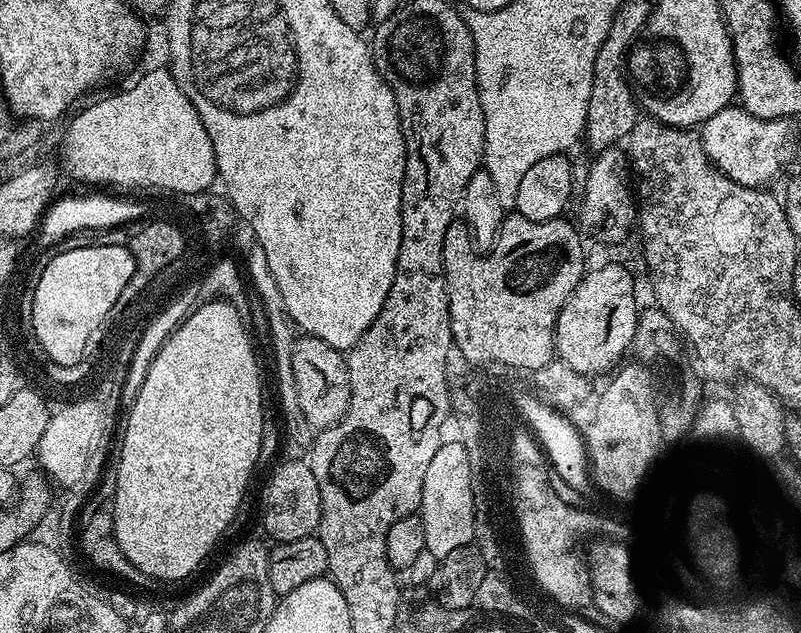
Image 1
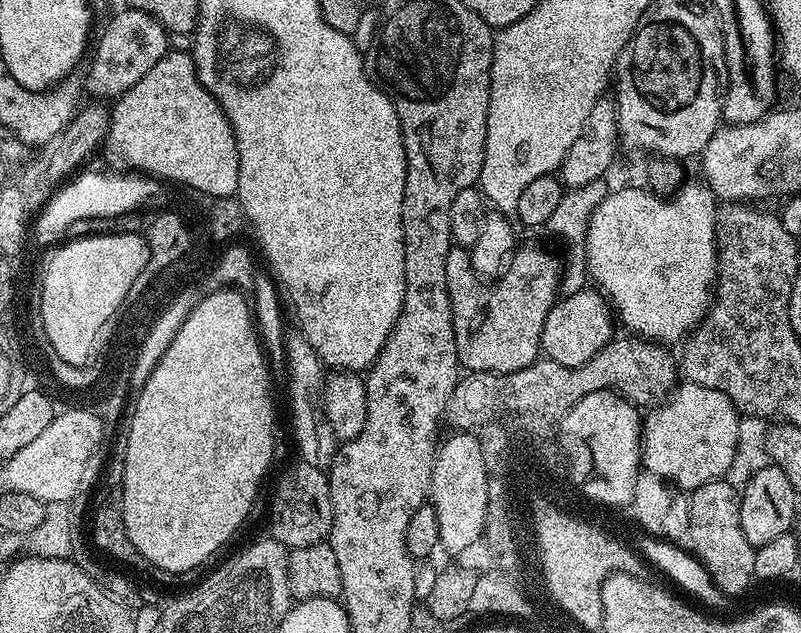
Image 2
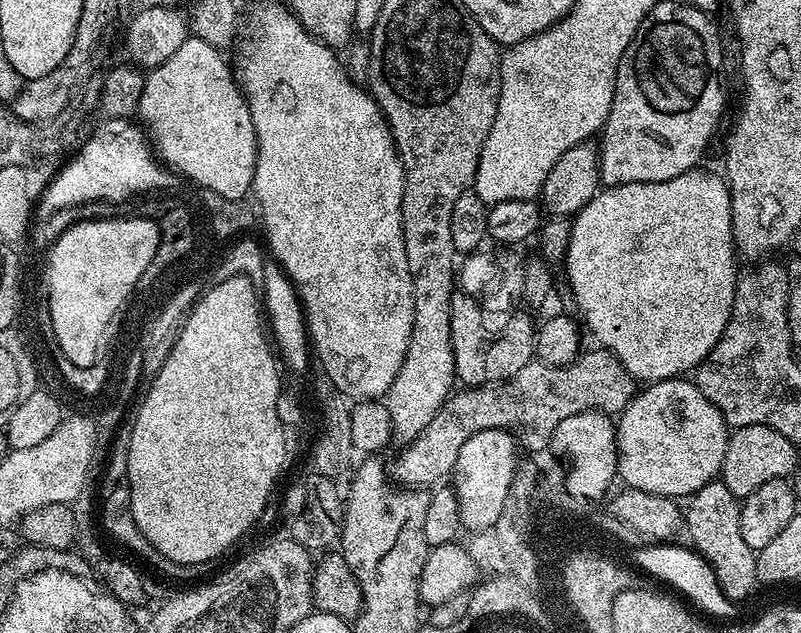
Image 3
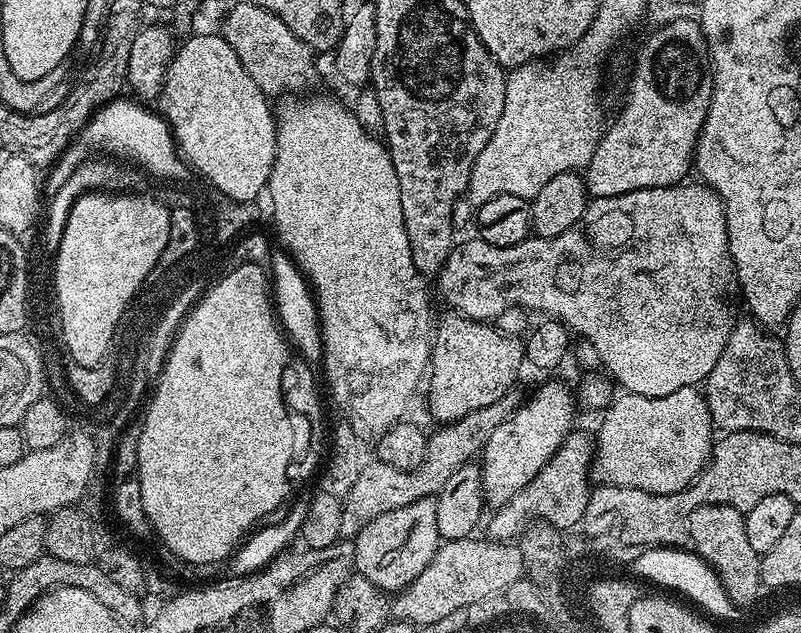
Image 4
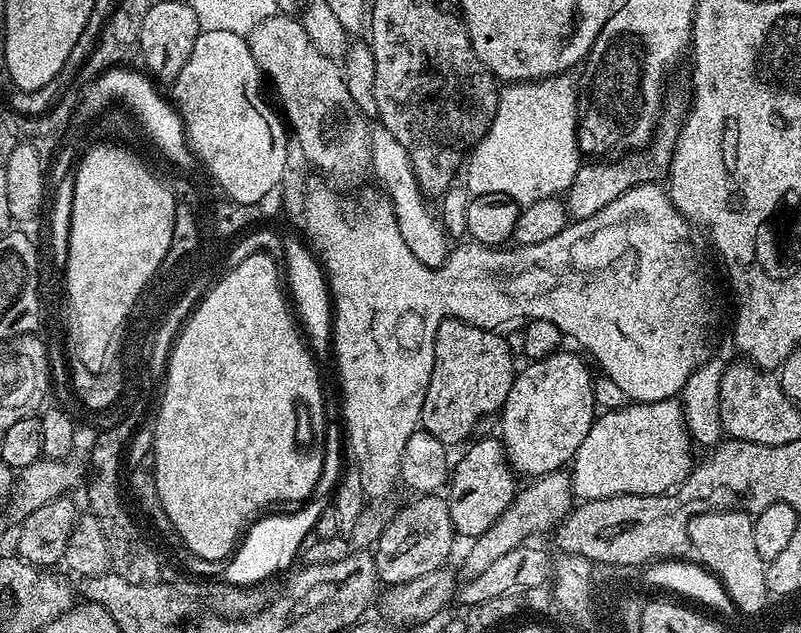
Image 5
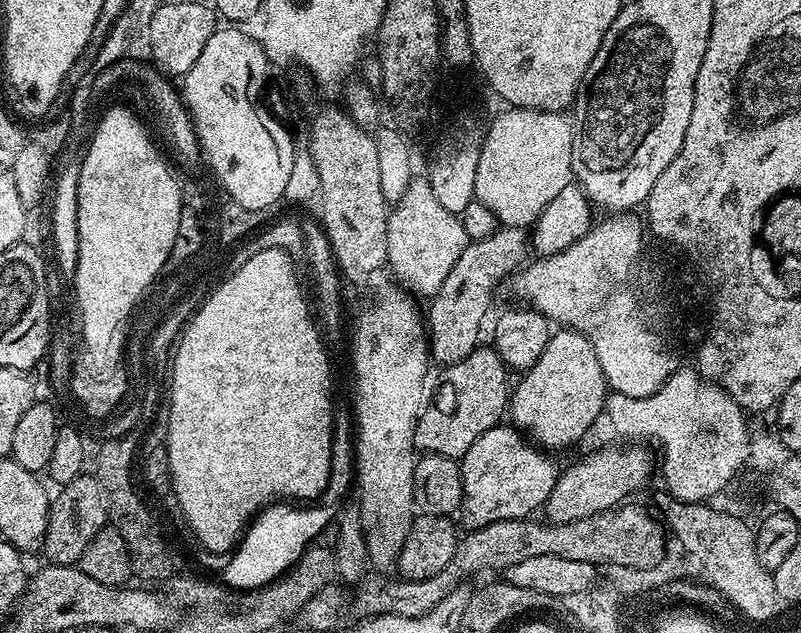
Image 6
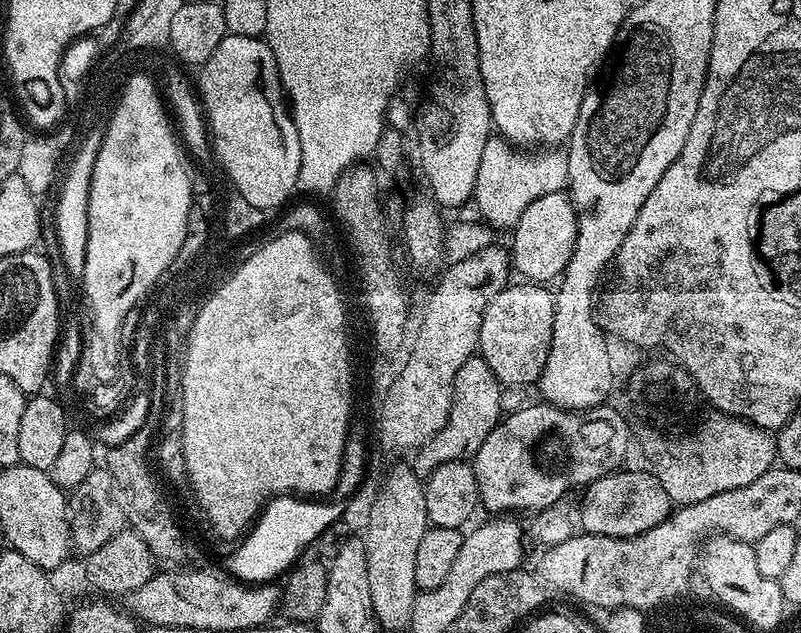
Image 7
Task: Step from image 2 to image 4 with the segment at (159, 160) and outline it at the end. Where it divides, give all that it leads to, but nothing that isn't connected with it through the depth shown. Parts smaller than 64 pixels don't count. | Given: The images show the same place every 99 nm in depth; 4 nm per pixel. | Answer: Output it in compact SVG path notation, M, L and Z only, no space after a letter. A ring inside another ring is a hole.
M217 34L213 36L197 36L189 35L189 40L184 45L175 49L172 61L168 67L166 74L166 82L164 88L160 92L158 101L159 111L168 122L168 127L172 130L172 136L176 140L176 147L180 149L180 155L193 169L196 168L201 172L200 176L205 181L212 184L222 194L237 201L252 202L256 195L263 193L268 187L268 179L270 178L270 170L274 166L274 154L276 153L276 117L274 108L271 108L269 97L265 96L264 91L254 82L254 78L250 78L250 74L246 74L246 66L242 66L242 62L238 58L238 54L234 54L234 50L230 46L230 42L224 40L223 35Z

